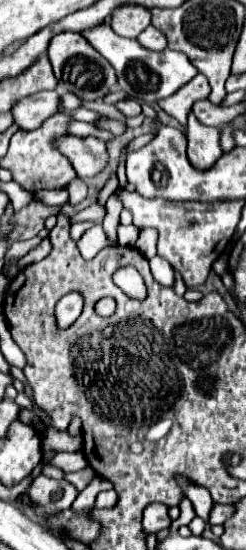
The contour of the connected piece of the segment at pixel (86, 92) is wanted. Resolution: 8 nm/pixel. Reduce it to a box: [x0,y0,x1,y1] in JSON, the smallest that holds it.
[48,33,116,101]

